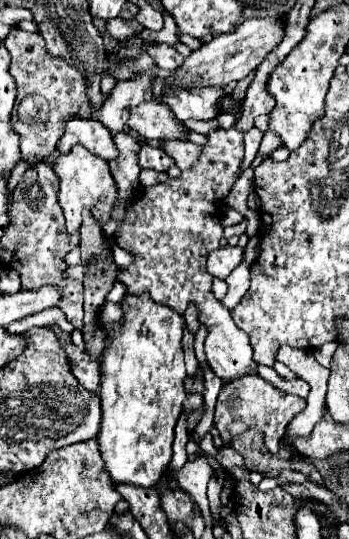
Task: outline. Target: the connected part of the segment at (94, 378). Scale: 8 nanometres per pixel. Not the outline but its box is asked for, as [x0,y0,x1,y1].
[52,326,100,392]

